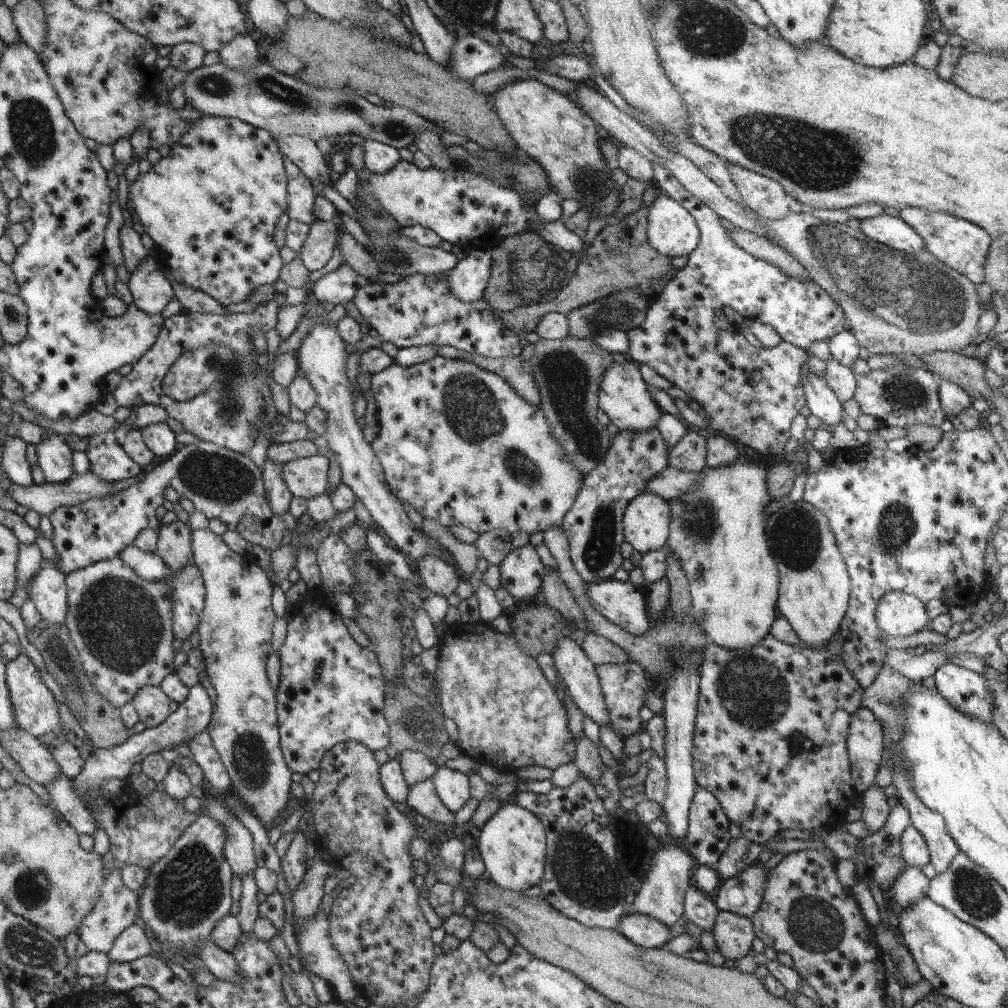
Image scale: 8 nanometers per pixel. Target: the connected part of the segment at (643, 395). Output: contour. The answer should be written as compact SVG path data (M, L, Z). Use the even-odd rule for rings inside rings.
M627 359L622 363L612 363L602 373L602 380L598 391L599 408L604 410L612 424L618 428L630 429L631 431L649 431L656 427L662 410L650 397L648 386L642 378L638 364Z

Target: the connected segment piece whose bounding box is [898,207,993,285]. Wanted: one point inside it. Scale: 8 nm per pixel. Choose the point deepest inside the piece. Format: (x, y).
(963, 246)

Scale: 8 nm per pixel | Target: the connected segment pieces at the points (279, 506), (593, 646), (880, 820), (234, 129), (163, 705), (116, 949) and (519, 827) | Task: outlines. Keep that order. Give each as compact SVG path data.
M266 459L264 469L261 470L263 476L264 492L274 514L281 516L289 510L289 504L293 499L293 494L283 483L281 468L279 463Z
M596 633L586 634L580 646L595 666L603 664L621 665L630 662L629 654L622 650L622 647Z
M874 782L874 785L869 786L862 793L860 806L862 808L861 819L869 828L870 833L880 830L884 826L891 809L888 807L883 788L878 787Z
M200 116L187 126L187 131L180 135L176 142L169 144L167 157L162 157L153 164L148 172L138 175L134 185L129 188L129 193L132 198L132 206L134 206L132 212L138 214L140 223L144 226L144 232L152 238L158 257L170 272L170 276L181 285L202 291L222 306L230 306L230 303L238 304L246 301L247 296L260 284L275 284L279 279L283 263L273 236L274 230L276 230L276 221L284 212L287 212L287 174L283 156L273 136L267 130L256 128L236 117Z
M159 686L141 688L132 701L139 720L146 724L146 728L158 726L168 718L171 713L170 702L170 698Z
M135 923L121 932L107 955L112 963L127 963L149 955L156 950L156 945L145 929Z
M516 803L502 806L481 827L476 844L490 880L500 888L525 891L539 884L546 864L546 835L541 820Z

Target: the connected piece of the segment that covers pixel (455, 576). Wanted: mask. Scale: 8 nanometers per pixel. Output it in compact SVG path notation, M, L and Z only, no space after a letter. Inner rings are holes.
M427 556L417 561L416 574L422 579L422 587L433 595L448 597L457 591L460 581L464 577L458 569L447 562Z

